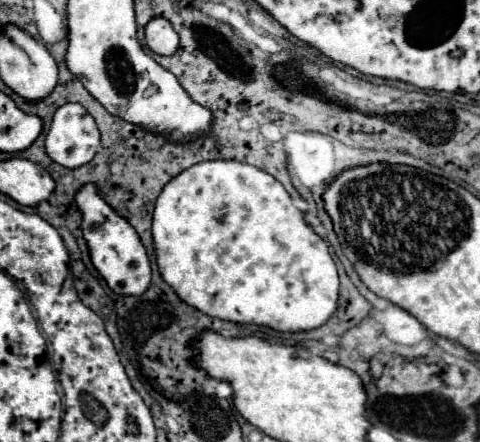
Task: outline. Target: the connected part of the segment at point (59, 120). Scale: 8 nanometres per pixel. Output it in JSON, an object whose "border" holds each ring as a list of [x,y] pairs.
{"border":[[[81,104],[61,106],[55,112],[51,128],[45,136],[45,150],[47,150],[47,156],[53,162],[57,162],[57,164],[61,164],[69,170],[91,162],[93,156],[99,152],[99,130],[97,130],[97,124],[95,124],[93,116]]]}

